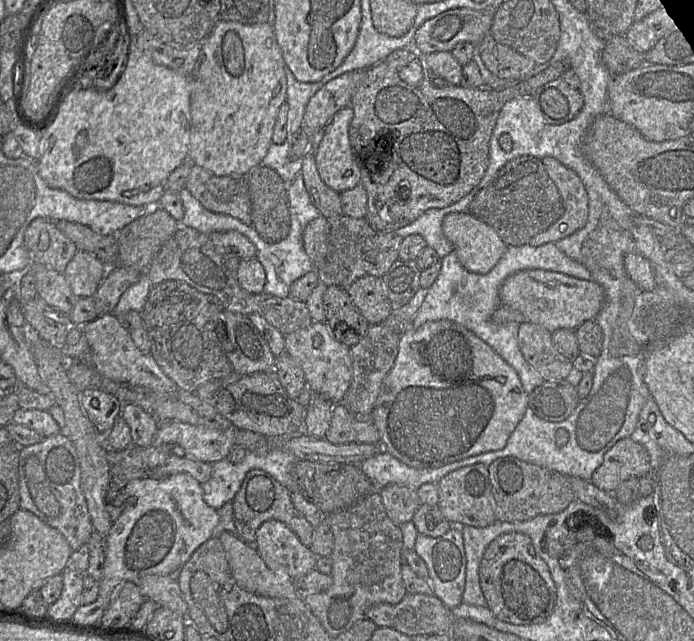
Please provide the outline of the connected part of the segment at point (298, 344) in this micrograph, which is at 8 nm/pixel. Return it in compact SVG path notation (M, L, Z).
M313 322L310 326L285 336L285 353L301 366L306 385L313 394L319 394L332 404L342 403L353 374L351 348L337 341L324 322Z

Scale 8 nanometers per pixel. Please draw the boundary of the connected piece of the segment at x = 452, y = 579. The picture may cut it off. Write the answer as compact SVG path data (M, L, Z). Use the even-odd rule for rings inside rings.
M452 526L444 535L439 537L418 533L414 550L427 566L427 579L431 584L433 594L451 610L460 605L463 602L462 595L466 580L466 554L461 531Z

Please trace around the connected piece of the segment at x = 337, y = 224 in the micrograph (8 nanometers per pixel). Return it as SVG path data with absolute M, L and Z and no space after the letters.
M346 215L329 218L329 235L326 256L319 267L320 282L327 287L338 286L347 290L356 280L371 275L382 277L399 257L403 238L395 231L374 230L365 218L352 218Z

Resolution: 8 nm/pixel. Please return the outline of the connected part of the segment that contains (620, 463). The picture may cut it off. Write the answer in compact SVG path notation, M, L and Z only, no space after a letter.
M630 437L617 441L603 457L602 464L595 470L590 481L599 489L614 493L618 486L630 479L641 478L650 473L651 464L647 450Z

